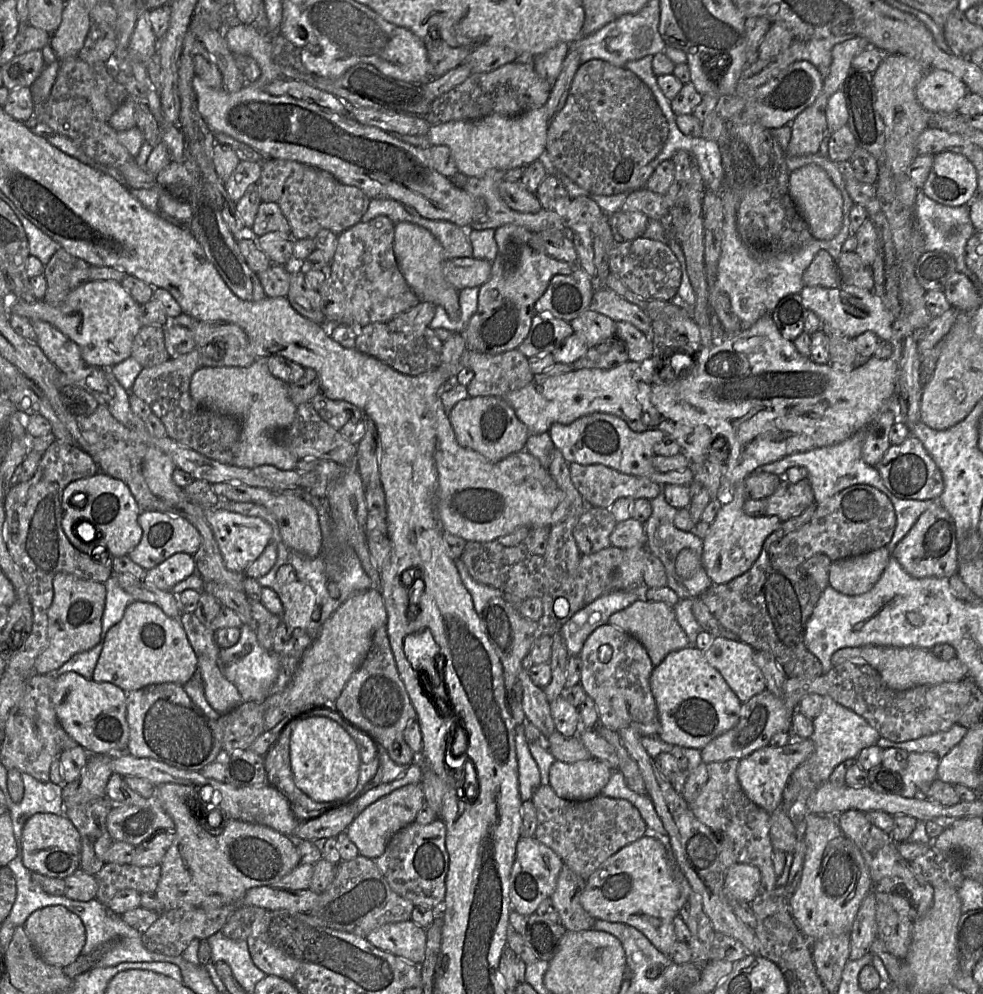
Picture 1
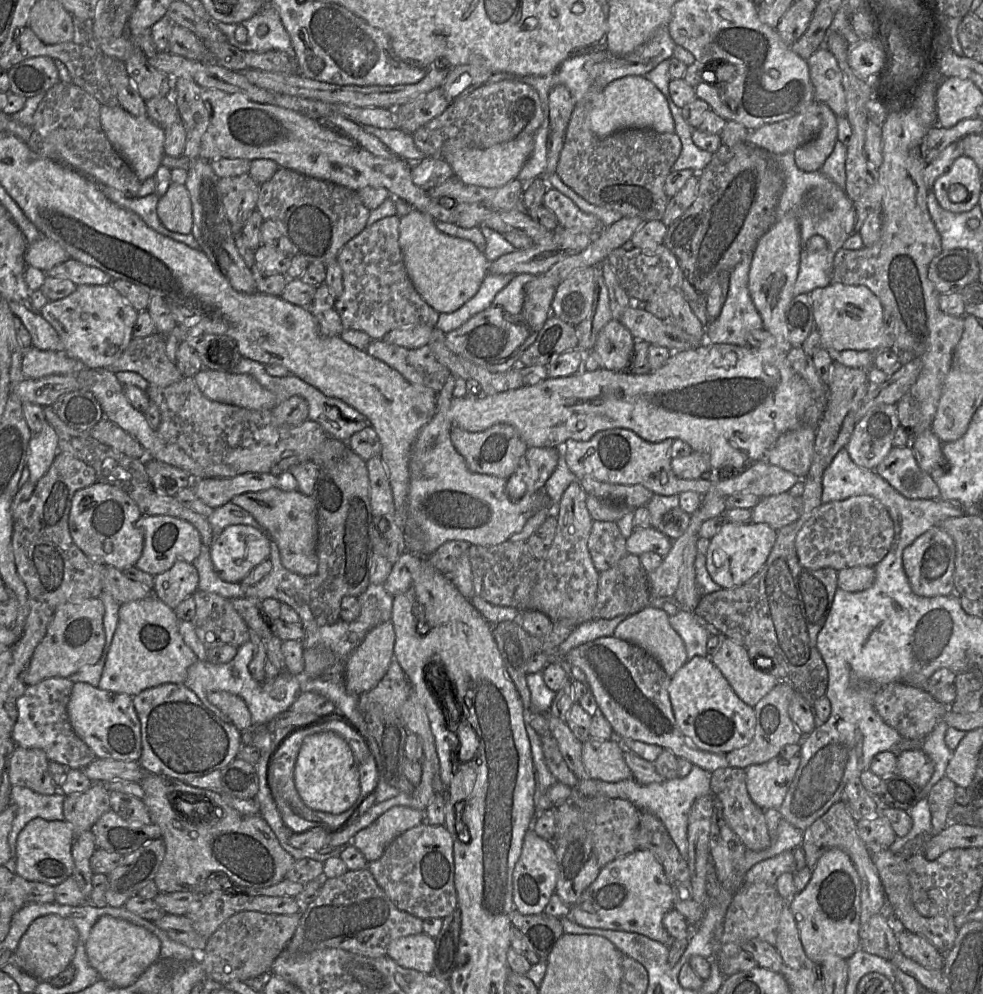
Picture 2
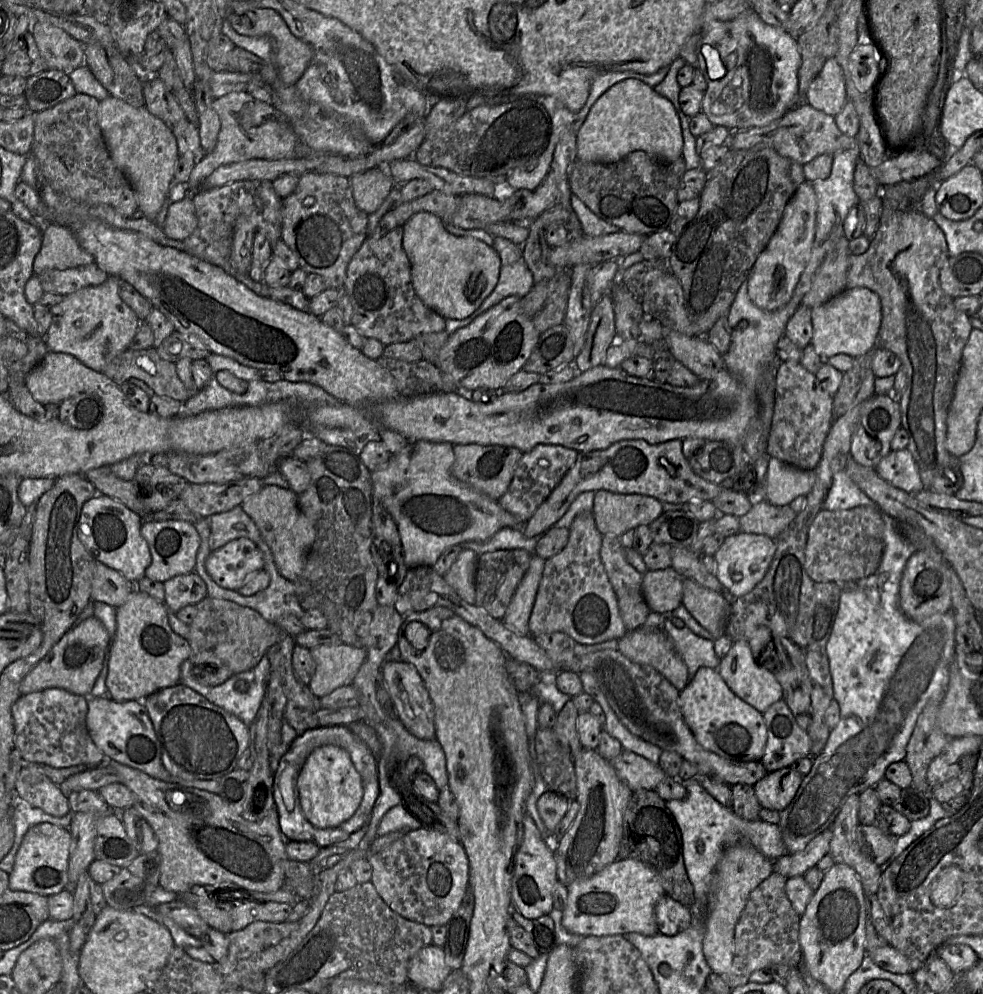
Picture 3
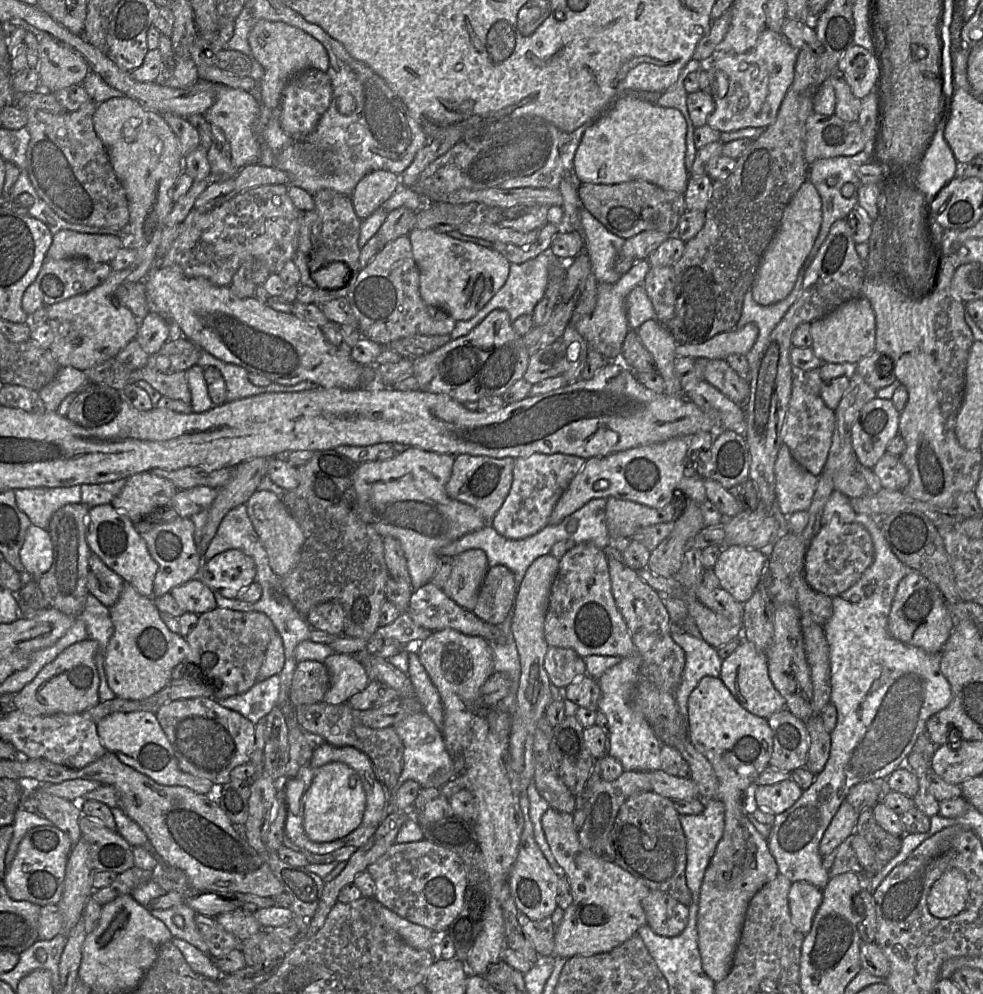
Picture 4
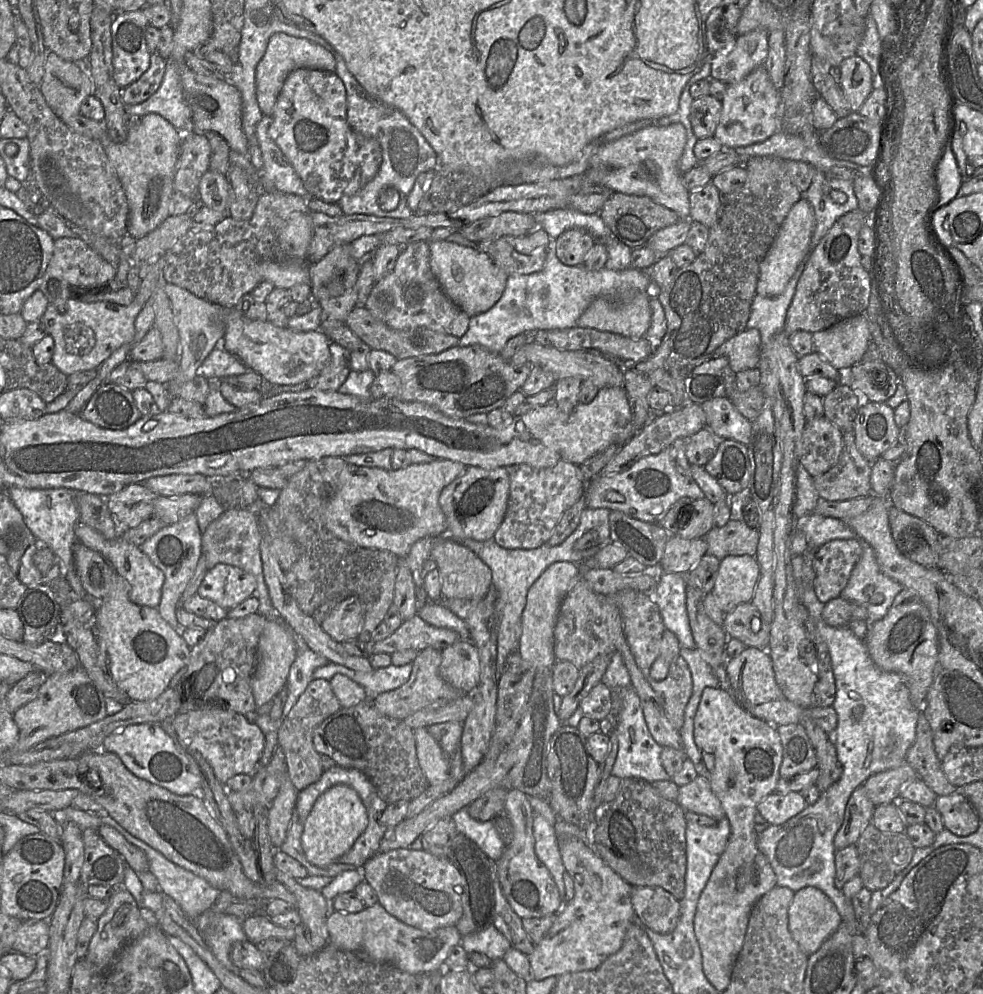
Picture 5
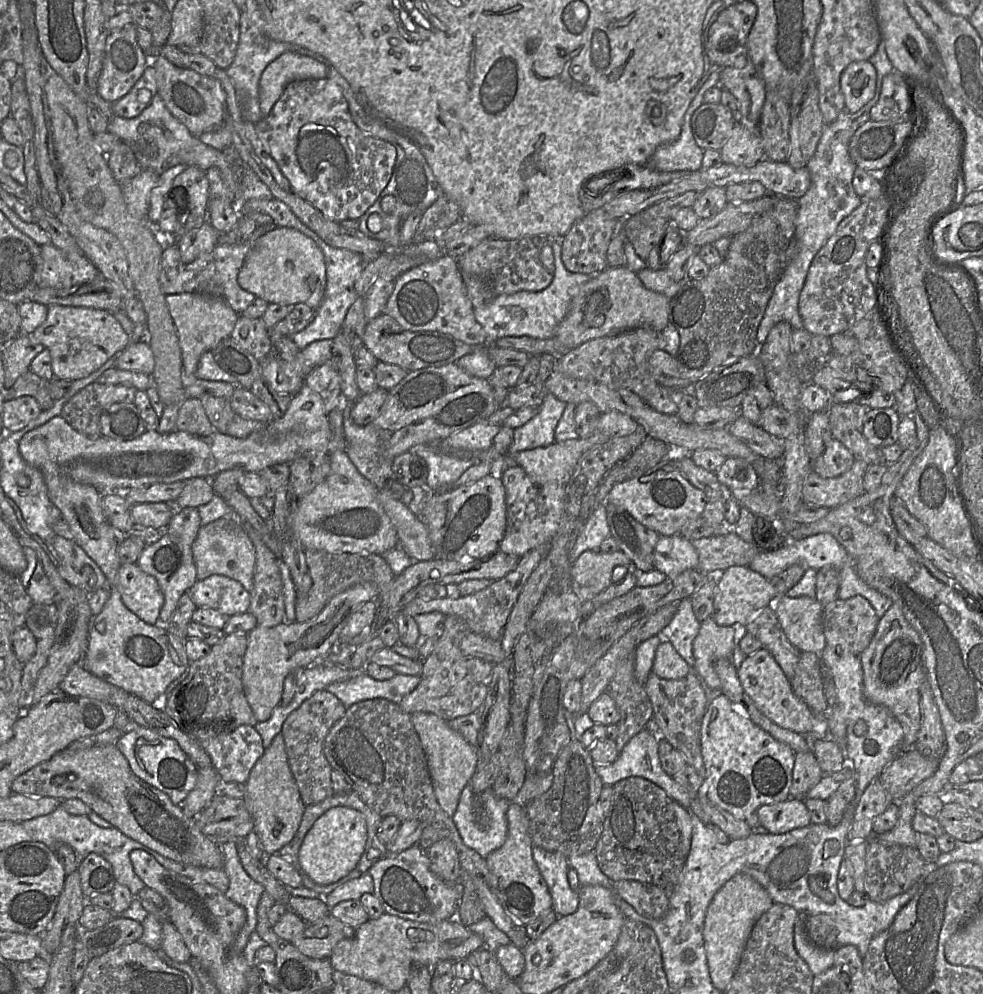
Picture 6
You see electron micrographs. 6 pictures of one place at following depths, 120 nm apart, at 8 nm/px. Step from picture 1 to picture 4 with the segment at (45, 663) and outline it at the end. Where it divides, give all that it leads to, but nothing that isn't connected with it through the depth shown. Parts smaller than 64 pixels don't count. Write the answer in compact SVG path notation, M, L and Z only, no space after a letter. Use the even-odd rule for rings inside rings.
M84 639L62 651L37 676L13 696L14 706L30 715L84 713L100 703L100 678L95 664L97 643Z

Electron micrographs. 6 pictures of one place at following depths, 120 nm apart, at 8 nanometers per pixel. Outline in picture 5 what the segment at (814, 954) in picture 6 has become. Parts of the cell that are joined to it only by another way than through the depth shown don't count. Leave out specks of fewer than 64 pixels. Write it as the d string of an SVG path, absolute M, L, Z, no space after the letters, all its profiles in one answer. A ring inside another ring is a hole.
M807 886L794 892L788 909L788 928L807 956L815 953L840 925L835 904L821 890Z

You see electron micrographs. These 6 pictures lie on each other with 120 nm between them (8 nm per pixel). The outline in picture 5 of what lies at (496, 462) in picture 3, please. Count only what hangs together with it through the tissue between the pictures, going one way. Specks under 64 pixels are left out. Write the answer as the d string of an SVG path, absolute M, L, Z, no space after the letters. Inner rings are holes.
M466 467L465 472L447 485L440 494L439 505L447 521L447 530L443 536L449 536L456 541L494 539L507 510L509 493L510 479L506 467Z

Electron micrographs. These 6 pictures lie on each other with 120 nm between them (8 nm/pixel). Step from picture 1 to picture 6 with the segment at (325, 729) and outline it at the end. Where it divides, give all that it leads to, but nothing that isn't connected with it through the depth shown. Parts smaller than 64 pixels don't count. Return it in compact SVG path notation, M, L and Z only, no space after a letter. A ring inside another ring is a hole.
M336 806L327 810L307 832L299 850L299 861L317 884L337 882L357 866L365 849L367 828L364 815L353 808Z

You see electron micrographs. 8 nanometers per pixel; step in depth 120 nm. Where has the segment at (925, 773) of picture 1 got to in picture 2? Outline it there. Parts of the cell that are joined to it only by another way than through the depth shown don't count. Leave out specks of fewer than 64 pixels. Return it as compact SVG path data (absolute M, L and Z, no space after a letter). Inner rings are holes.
M941 720L933 731L927 735L920 746L920 749L934 764L934 772L929 782L920 788L921 795L927 799L928 793L936 782L945 776L945 770L952 756L952 751L945 743L945 733L948 726Z

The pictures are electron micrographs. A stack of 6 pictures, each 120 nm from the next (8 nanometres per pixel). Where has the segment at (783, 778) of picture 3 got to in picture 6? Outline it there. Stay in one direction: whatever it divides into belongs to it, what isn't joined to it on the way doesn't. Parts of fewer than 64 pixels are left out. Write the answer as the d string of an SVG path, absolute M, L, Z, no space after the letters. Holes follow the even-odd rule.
M789 798L783 802L762 805L755 813L760 825L771 834L783 834L811 823L803 799Z

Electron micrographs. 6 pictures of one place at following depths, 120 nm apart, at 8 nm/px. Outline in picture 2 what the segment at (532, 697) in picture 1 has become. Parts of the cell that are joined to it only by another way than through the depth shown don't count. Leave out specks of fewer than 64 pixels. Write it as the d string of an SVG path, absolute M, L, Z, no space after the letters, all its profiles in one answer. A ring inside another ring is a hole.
M549 712L545 714L548 717L549 733L556 739L561 755L569 769L579 781L590 779L582 761L583 743L577 739L565 722L552 716Z

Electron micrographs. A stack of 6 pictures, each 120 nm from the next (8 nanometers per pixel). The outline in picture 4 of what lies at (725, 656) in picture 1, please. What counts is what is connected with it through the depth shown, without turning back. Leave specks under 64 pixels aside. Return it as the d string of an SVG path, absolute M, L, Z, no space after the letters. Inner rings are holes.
M742 640L735 651L723 659L719 678L741 706L758 717L767 719L786 708L784 698L769 677L765 654L747 640Z

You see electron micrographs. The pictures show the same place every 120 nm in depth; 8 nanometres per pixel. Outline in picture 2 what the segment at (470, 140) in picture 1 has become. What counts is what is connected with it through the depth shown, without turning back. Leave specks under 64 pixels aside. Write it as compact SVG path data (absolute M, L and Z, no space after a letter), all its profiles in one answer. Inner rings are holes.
M521 133L516 138L488 148L474 148L459 140L448 140L441 150L442 158L447 161L453 176L468 185L497 188L515 179L534 147L534 134Z

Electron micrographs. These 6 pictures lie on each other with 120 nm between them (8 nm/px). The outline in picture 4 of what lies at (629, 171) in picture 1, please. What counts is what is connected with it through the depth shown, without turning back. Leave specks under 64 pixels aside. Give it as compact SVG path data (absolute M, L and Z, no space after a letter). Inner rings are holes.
M630 180L620 184L579 183L580 203L609 232L626 240L644 231L660 231L673 235L686 211L684 195L665 190L644 180Z

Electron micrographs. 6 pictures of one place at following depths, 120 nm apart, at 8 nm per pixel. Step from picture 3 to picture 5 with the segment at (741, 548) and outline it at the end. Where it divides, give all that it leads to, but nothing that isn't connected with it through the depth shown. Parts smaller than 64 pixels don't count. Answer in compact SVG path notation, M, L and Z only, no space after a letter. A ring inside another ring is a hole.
M726 556L720 560L712 593L725 614L736 606L751 602L760 568L755 556Z

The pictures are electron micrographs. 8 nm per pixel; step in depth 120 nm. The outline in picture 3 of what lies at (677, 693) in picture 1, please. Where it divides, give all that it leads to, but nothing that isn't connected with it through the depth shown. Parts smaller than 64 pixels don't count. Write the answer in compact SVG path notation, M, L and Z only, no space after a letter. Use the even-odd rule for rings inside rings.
M700 667L679 692L678 705L685 723L703 748L731 761L760 761L767 741L763 716L731 691L717 669Z

